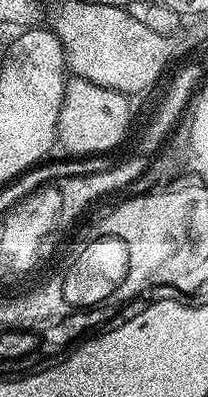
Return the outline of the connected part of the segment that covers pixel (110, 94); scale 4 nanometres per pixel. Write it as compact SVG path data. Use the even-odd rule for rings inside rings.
M70 76L59 111L57 141L69 153L105 153L129 133L130 98L119 90L99 87L82 77Z

